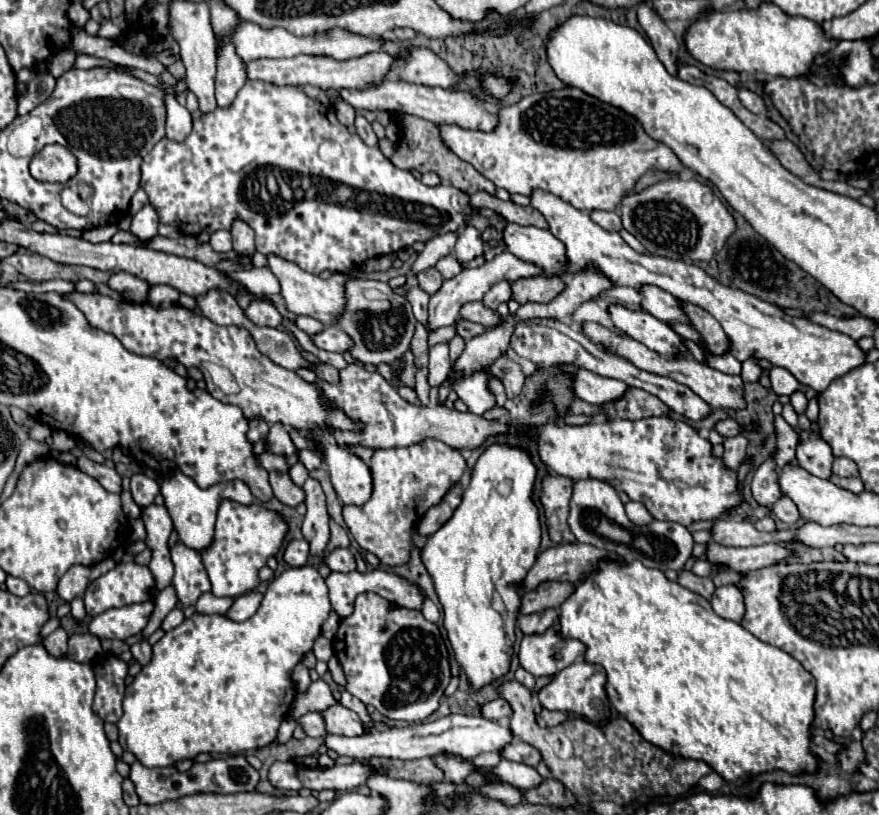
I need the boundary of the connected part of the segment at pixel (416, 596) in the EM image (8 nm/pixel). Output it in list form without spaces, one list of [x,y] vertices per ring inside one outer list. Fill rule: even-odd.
[[[355,570],[355,572],[347,572],[347,574],[331,572],[325,578],[325,584],[329,588],[331,606],[333,606],[333,610],[337,612],[339,618],[347,618],[353,612],[353,602],[357,598],[357,594],[363,594],[363,592],[375,592],[375,594],[383,596],[385,600],[389,600],[393,604],[399,604],[401,608],[415,608],[415,610],[421,610],[423,598],[425,598],[423,592],[419,592],[419,588],[415,588],[415,584],[407,584],[407,580],[403,580],[401,576],[385,572],[385,570],[367,570],[367,572],[357,572]]]

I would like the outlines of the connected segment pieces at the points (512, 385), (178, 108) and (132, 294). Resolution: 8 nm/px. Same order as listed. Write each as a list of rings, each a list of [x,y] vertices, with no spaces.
[[[501,356],[491,364],[491,374],[503,382],[507,398],[517,396],[519,390],[523,388],[525,374],[523,374],[521,366],[515,360],[509,360],[507,356]]]
[[[165,94],[167,106],[167,138],[173,142],[183,142],[191,132],[191,114],[181,106],[173,94]]]
[[[129,272],[111,274],[107,284],[111,290],[117,290],[129,302],[145,302],[147,300],[149,284],[145,280],[139,280],[137,276],[133,276]]]

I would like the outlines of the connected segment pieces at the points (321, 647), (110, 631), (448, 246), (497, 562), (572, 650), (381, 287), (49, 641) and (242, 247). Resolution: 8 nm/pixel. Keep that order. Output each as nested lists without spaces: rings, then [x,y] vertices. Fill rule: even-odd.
[[[325,636],[317,638],[317,642],[315,642],[315,646],[313,646],[313,654],[317,656],[317,660],[327,662],[327,660],[333,656],[333,644],[331,644],[331,640],[327,640]]]
[[[153,600],[129,604],[123,608],[111,608],[91,620],[89,632],[99,638],[127,640],[133,634],[141,634],[141,630],[149,622],[149,616],[153,610],[155,610]]]
[[[447,232],[447,234],[439,234],[435,238],[431,238],[425,244],[425,250],[417,256],[417,260],[411,266],[409,274],[419,274],[419,272],[431,268],[439,258],[449,256],[455,248],[455,240],[457,240],[457,232]]]
[[[491,444],[479,456],[471,482],[463,494],[463,502],[433,536],[429,536],[427,544],[421,550],[423,564],[433,578],[435,592],[443,606],[443,626],[447,630],[447,638],[453,646],[455,660],[459,668],[465,672],[471,688],[481,690],[493,680],[505,676],[509,672],[513,644],[515,644],[515,620],[519,616],[523,580],[529,568],[535,564],[537,548],[541,542],[541,524],[539,510],[531,500],[533,484],[535,484],[535,466],[525,450],[511,448],[505,444]],[[499,482],[511,482],[511,494],[501,496],[497,492]]]
[[[551,624],[543,634],[531,634],[521,640],[519,664],[539,676],[555,676],[577,658],[583,658],[585,644],[581,640],[563,638],[559,634],[559,624]]]
[[[349,280],[347,282],[347,304],[345,314],[339,318],[337,326],[341,326],[353,338],[351,356],[361,364],[393,364],[405,356],[409,350],[409,342],[415,332],[415,316],[411,312],[411,304],[405,296],[399,296],[391,290],[389,284],[377,280]],[[369,294],[377,294],[371,298]]]
[[[57,628],[51,636],[45,638],[43,642],[45,650],[55,656],[55,658],[65,658],[67,656],[67,634],[63,628]]]
[[[237,220],[233,224],[231,236],[233,236],[233,252],[237,256],[251,258],[255,254],[255,234],[251,232],[251,228],[247,228],[247,224],[243,224],[243,220]]]

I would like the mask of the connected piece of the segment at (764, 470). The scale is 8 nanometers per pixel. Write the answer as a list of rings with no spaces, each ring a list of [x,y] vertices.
[[[769,456],[753,474],[751,490],[753,490],[753,498],[757,500],[757,504],[773,506],[781,498],[781,488],[779,488],[777,478],[779,476],[775,468],[775,460],[773,456]]]

